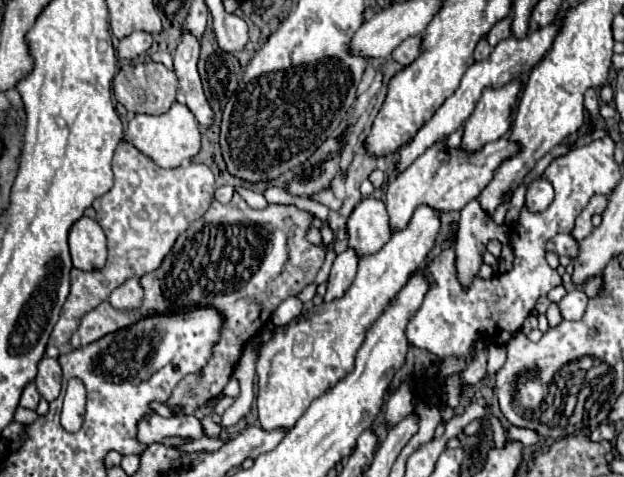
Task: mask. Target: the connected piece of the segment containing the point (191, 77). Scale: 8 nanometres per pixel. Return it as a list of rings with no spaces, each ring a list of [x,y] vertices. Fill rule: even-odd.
[[[182,29],[178,47],[174,51],[174,73],[178,77],[178,87],[186,97],[188,109],[194,113],[202,127],[208,127],[214,119],[214,113],[204,97],[200,75],[196,69],[198,51],[200,51],[198,39],[188,29]]]

